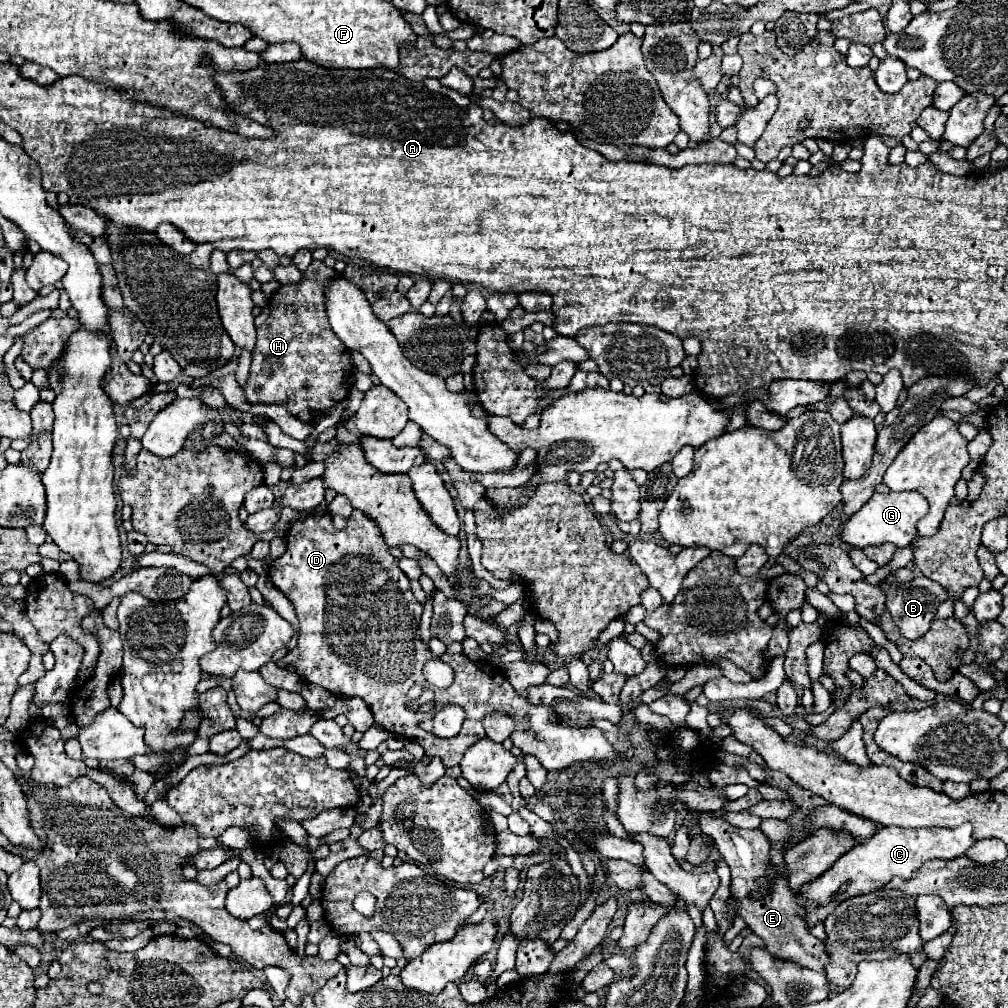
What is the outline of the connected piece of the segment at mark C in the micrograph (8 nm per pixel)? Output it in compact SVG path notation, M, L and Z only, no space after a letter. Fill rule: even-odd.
M962 824L958 828L896 828L896 826L882 826L874 838L870 838L868 842L848 850L846 854L842 854L836 864L824 872L820 878L816 878L814 882L808 882L800 888L800 892L810 898L816 900L820 906L818 908L808 908L806 910L806 922L808 926L814 926L818 920L824 920L828 914L834 912L834 908L838 906L838 902L858 896L858 894L868 894L874 888L882 886L884 882L892 880L894 876L900 878L912 878L912 874L916 874L916 870L928 862L928 860L952 860L958 856L964 856L968 852L968 848L974 844L976 840L972 838L972 824ZM850 880L850 888L846 890L844 896L840 896L836 902L832 902L832 896L836 894L836 890Z

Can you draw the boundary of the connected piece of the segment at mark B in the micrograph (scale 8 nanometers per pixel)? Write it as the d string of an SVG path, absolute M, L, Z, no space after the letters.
M916 576L912 584L898 586L898 594L886 600L886 608L900 632L914 640L928 632L938 604L942 604L946 598L948 592L940 584L932 582L930 578Z

